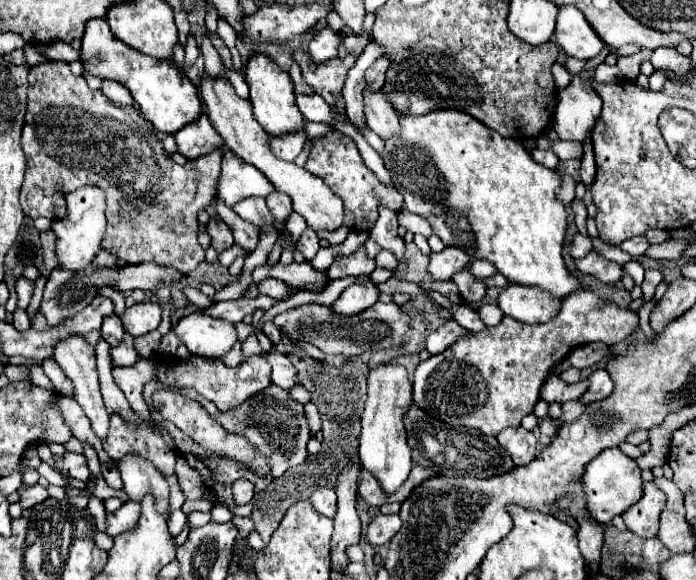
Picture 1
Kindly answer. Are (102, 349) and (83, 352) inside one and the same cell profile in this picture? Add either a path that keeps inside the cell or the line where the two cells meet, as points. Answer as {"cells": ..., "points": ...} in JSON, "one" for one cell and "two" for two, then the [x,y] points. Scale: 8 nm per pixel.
{"cells":"two","points":[[96,346],[95,352],[98,364],[101,394],[103,395],[107,410],[111,414]]}

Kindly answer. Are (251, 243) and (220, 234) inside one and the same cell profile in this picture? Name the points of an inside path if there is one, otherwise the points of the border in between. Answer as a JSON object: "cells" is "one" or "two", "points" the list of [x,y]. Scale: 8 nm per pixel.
{"cells":"two","points":[[218,217],[221,220],[223,220],[223,222],[228,223],[232,235],[234,236],[234,243]]}

